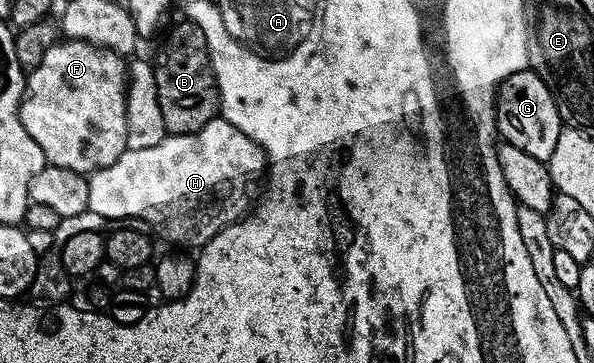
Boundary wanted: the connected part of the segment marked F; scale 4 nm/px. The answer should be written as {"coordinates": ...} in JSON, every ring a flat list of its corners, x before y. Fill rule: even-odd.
{"coordinates":[[57,41,38,68,27,71,24,98,20,101,20,119,34,136,45,159,58,168,70,168,82,175,106,168,128,149,126,144,126,96,128,95,128,67,125,59,113,50,103,50,89,42]]}

